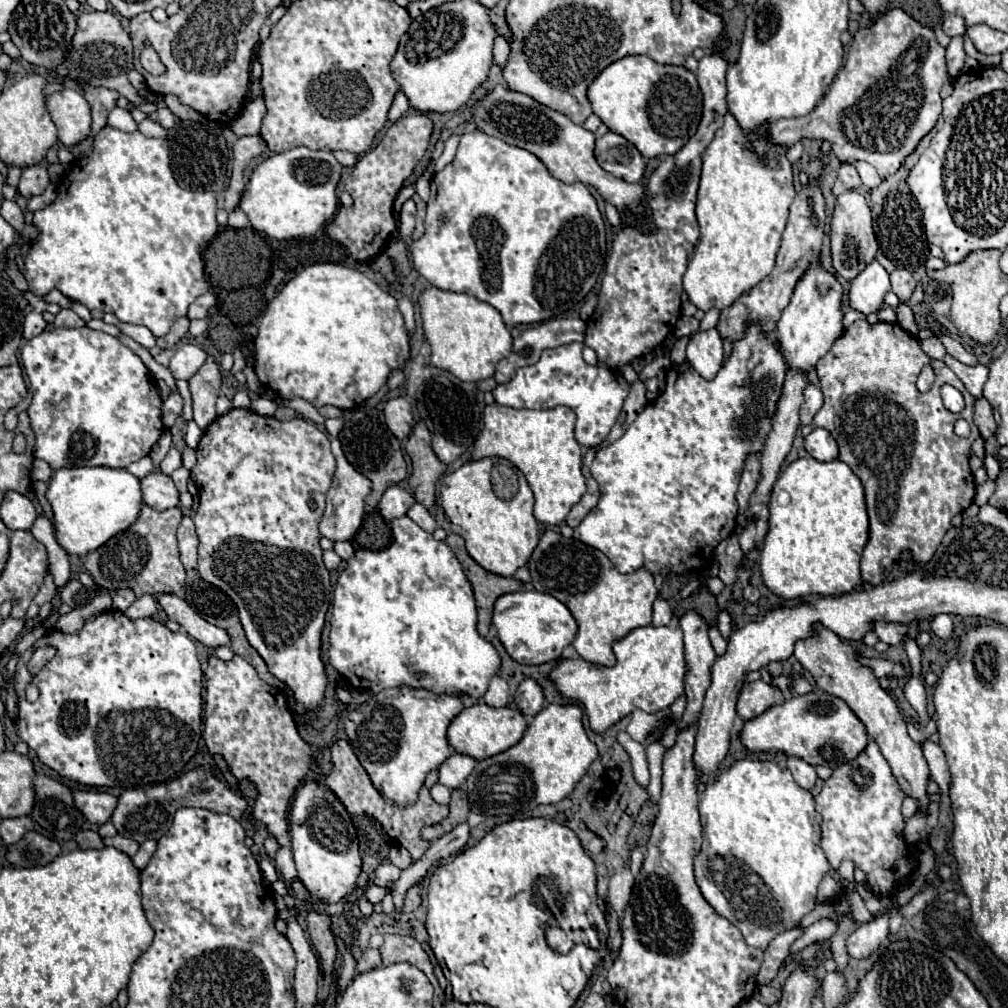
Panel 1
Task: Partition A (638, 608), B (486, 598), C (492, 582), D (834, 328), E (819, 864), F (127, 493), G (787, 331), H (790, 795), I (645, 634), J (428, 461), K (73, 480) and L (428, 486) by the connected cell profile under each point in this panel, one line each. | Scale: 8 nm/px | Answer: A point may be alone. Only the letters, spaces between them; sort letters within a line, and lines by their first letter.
A
B C
D G
E H
F K
I
J L

